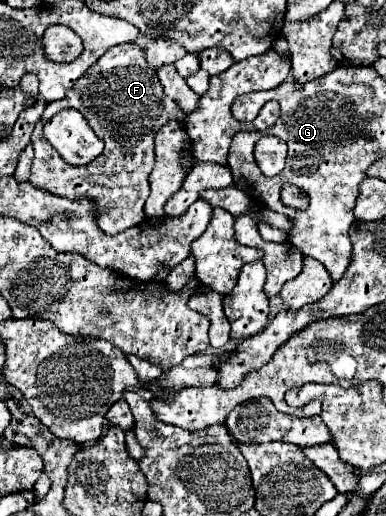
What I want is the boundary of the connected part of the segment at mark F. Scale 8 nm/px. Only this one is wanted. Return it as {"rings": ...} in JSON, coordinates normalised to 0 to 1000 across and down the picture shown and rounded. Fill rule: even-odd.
{"rings":[[[324,83],[282,95],[199,161],[174,176],[168,192],[127,200],[111,227],[91,242],[80,277],[91,285],[85,324],[75,351],[117,362],[158,382],[241,382],[256,397],[256,440],[277,455],[303,455],[376,424],[370,397],[386,382],[381,343],[396,328],[396,266],[438,231],[469,234],[474,219],[459,215],[453,196],[422,180],[407,141],[386,134],[376,95],[355,83]],[[168,207],[194,207],[231,234],[241,254],[272,273],[267,297],[225,320],[189,324],[111,266],[111,242]]]}

